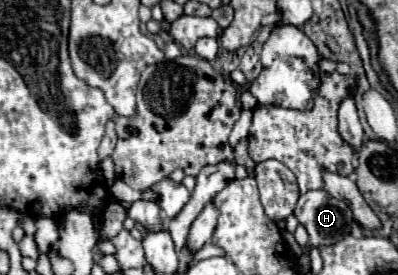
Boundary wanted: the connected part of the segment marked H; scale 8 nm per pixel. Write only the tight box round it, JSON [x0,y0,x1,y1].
[294,190,352,246]

